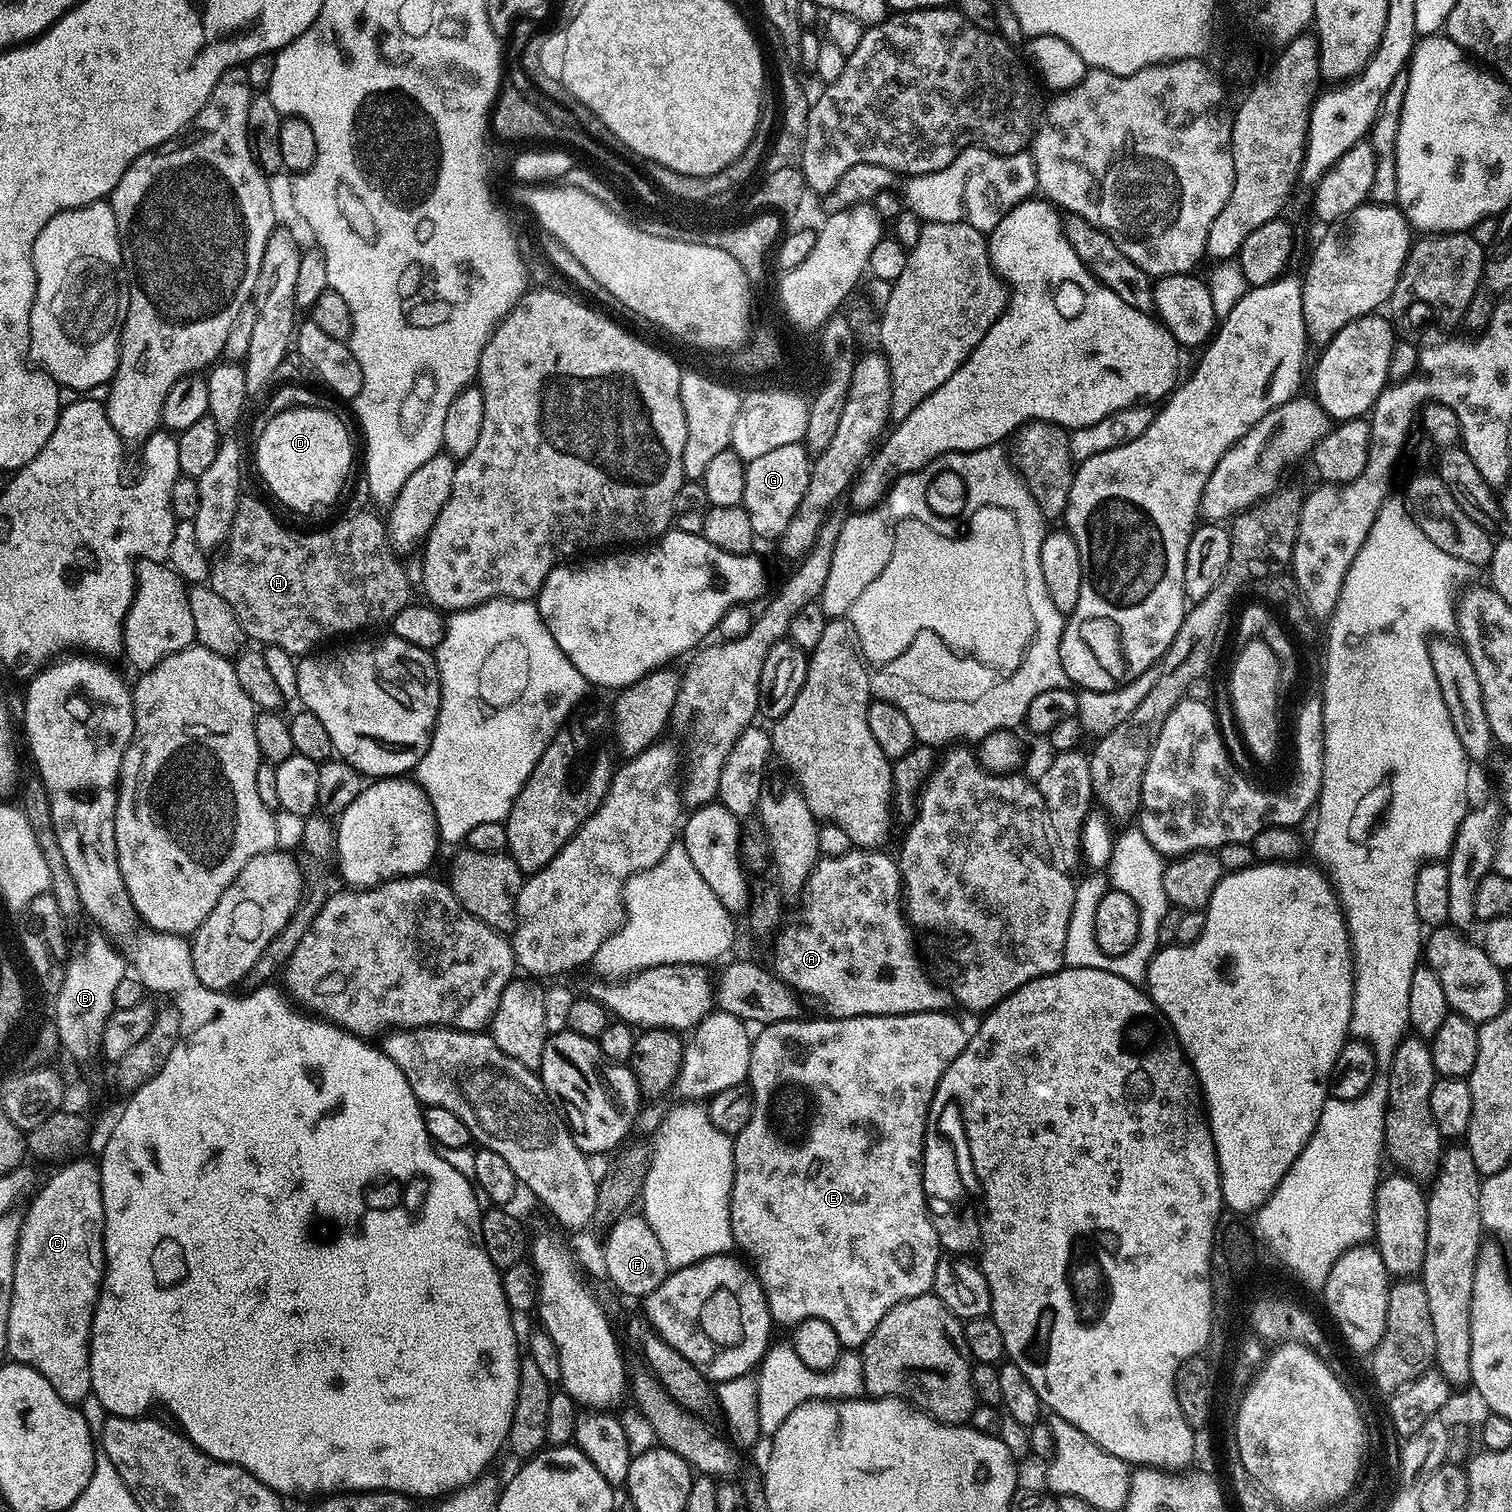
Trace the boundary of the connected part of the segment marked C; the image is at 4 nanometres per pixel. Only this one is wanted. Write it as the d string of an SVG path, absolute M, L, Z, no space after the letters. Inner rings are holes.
M78 1158L73 1162L65 1163L63 1166L57 1167L53 1172L56 1173L41 1186L40 1193L33 1198L28 1212L26 1211L23 1215L24 1225L22 1226L22 1234L18 1242L18 1254L14 1262L14 1290L12 1291L10 1318L8 1319L7 1355L15 1363L25 1364L34 1370L38 1370L38 1374L42 1374L42 1378L46 1378L46 1382L50 1382L50 1386L54 1386L54 1390L58 1390L58 1394L67 1404L80 1406L83 1405L86 1397L92 1395L88 1341L92 1338L92 1315L96 1313L96 1303L100 1297L100 1285L104 1282L104 1207L102 1206L102 1186L100 1185L99 1167L93 1161L91 1164L88 1158Z

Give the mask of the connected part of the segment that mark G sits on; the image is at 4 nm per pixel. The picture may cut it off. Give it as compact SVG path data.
M803 443L790 446L778 446L778 450L770 450L762 454L762 458L754 458L746 464L746 490L742 507L750 514L750 526L754 526L757 538L764 536L775 541L790 526L790 518L798 510L798 502L802 502L802 494L806 494L806 486L812 477L812 460Z

